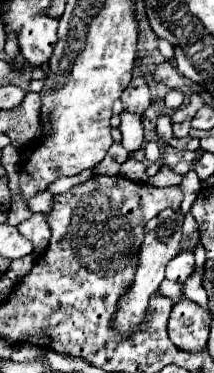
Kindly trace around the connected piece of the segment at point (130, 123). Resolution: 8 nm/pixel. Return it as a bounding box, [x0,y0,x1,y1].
[119,112,143,152]

